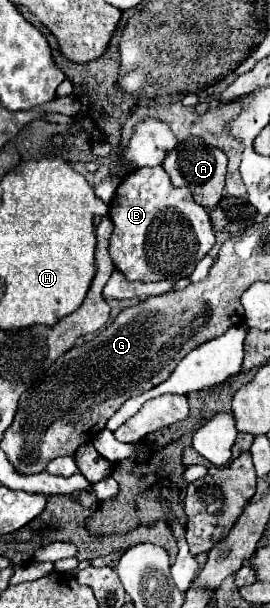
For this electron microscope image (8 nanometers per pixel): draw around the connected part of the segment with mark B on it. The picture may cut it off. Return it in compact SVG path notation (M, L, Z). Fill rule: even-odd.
M162 166L152 168L138 168L132 170L116 190L116 196L110 204L110 218L114 222L114 232L110 236L110 256L114 266L128 278L140 282L154 282L154 280L180 280L194 272L198 260L202 260L210 248L216 244L214 230L204 206L192 200L188 188L176 188L170 182L170 176L164 172Z

